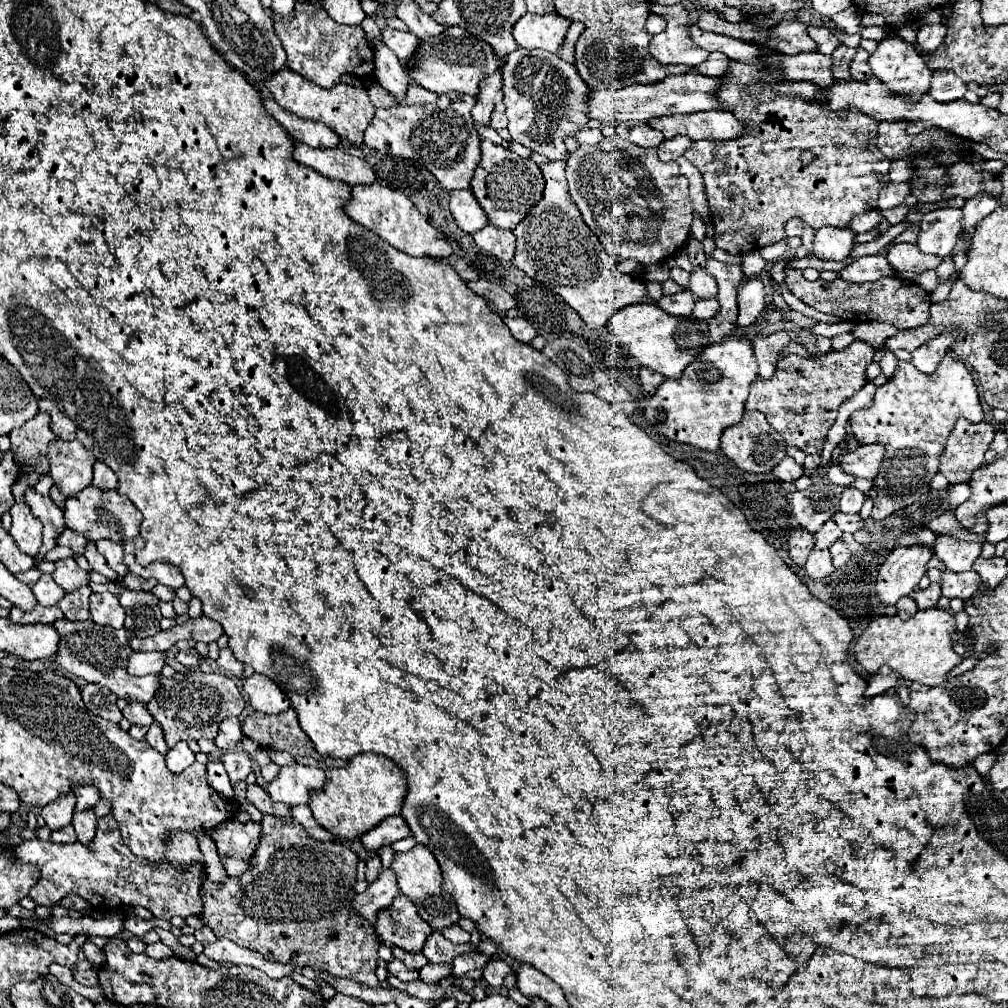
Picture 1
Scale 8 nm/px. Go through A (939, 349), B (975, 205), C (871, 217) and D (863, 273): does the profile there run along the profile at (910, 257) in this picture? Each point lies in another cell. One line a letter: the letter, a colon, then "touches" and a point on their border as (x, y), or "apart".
A: apart
B: apart
C: apart
D: touches (889, 262)

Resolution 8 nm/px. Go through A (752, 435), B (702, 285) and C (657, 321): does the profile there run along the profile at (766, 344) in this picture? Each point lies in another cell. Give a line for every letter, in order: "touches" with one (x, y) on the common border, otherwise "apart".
A: apart
B: apart
C: apart

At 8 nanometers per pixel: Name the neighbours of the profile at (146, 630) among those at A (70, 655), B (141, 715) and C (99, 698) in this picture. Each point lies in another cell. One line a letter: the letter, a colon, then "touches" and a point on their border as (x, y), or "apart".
A: touches (128, 629)
B: apart
C: apart

